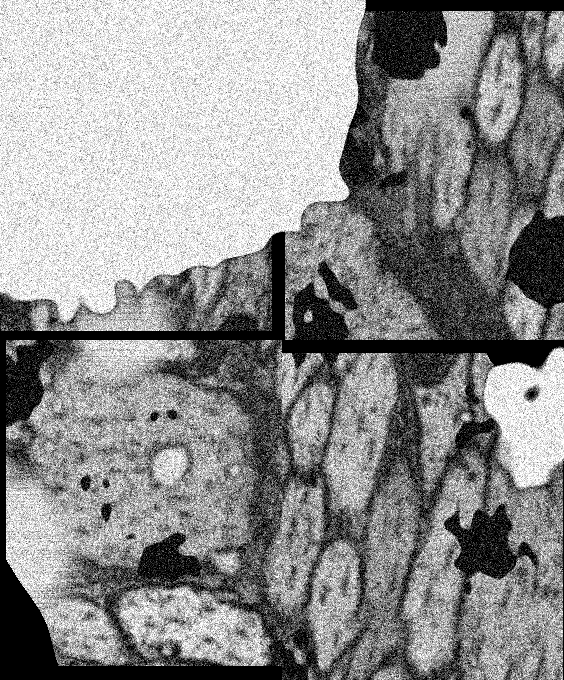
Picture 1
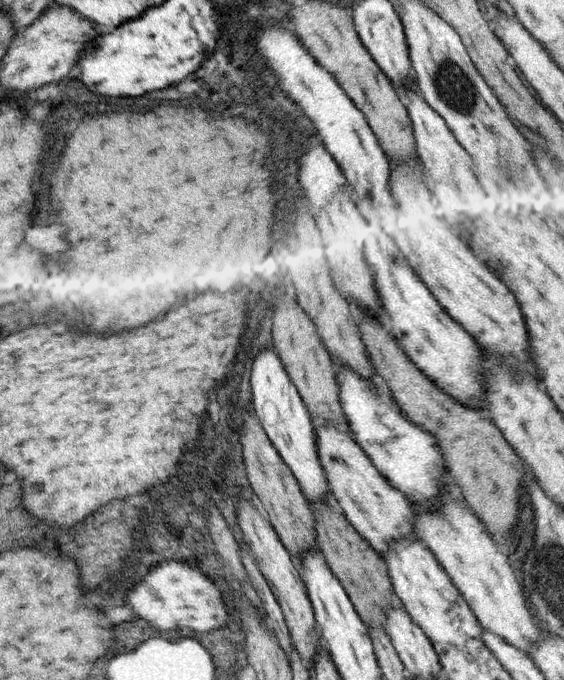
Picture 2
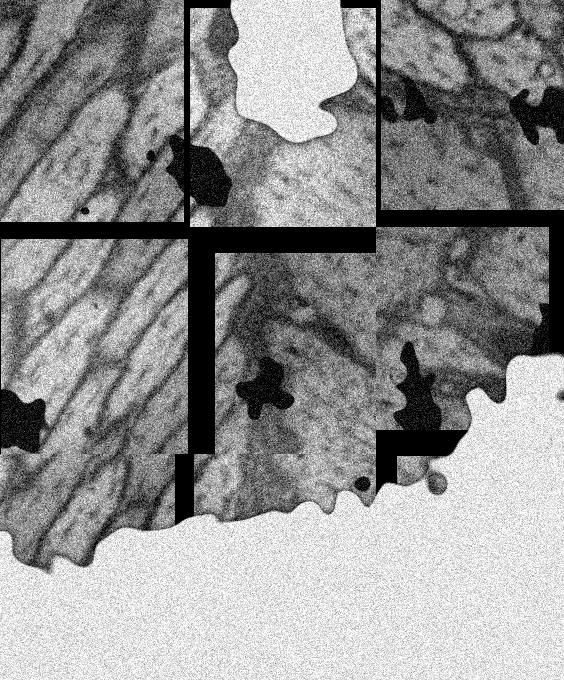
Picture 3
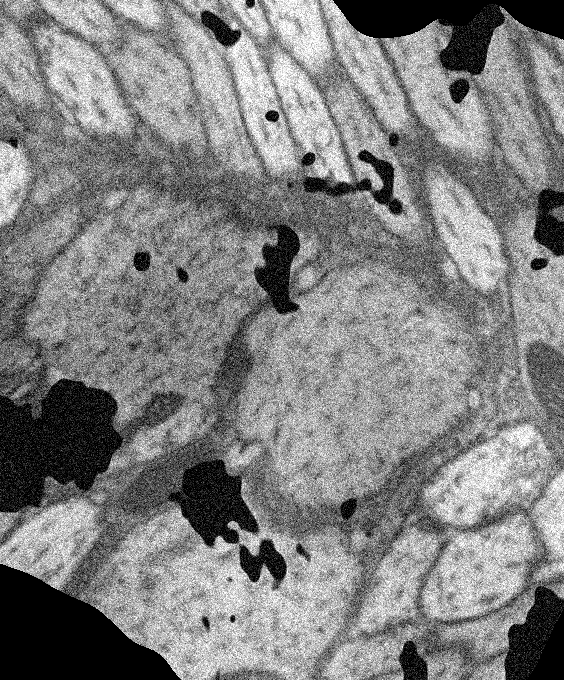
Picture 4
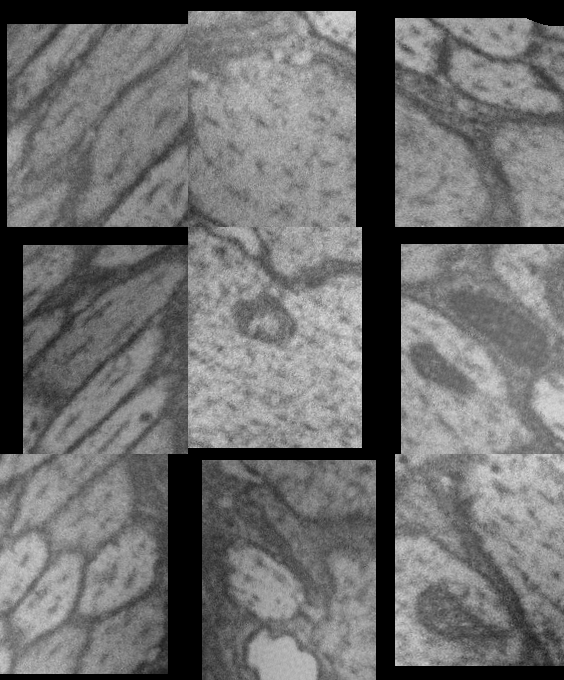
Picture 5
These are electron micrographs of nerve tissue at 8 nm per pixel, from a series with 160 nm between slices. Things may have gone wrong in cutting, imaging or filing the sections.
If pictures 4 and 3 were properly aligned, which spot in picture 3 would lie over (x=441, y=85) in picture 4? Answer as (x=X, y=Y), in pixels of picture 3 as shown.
(x=16, y=267)

